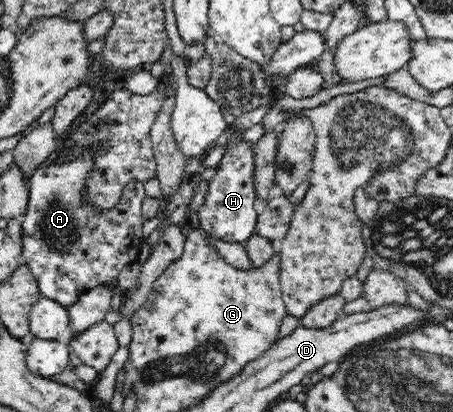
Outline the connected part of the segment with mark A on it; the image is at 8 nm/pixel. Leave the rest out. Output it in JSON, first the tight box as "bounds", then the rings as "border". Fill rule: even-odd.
{"bounds":[22,152,146,308],"border":[[[82,152],[82,155],[66,162],[62,166],[47,165],[38,167],[29,176],[30,202],[22,222],[22,255],[26,264],[36,277],[41,296],[53,298],[68,308],[74,304],[87,290],[110,283],[116,284],[117,276],[127,264],[137,262],[142,243],[146,238],[142,235],[143,217],[142,204],[144,204],[144,185],[142,182],[130,182],[118,202],[116,208],[101,214],[91,206],[83,204],[83,180],[87,170],[91,167],[91,154]]]}

